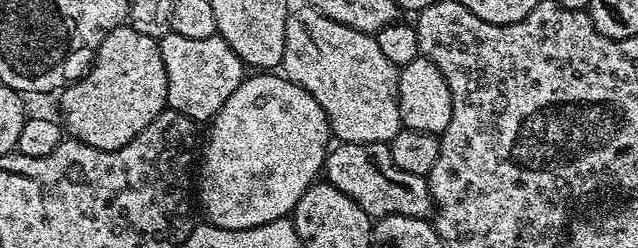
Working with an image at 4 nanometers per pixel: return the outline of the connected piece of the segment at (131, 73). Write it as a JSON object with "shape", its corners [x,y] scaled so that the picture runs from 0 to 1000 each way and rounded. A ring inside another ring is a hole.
{"shape":[[[205,101],[176,117],[176,133],[163,149],[163,165],[147,210],[147,234],[129,315],[97,355],[94,371],[97,403],[91,431],[97,444],[94,480],[102,524],[132,585],[144,585],[144,601],[187,609],[221,528],[232,520],[243,472],[262,444],[263,310],[257,294],[257,246],[248,181],[249,161],[226,145]]]}

